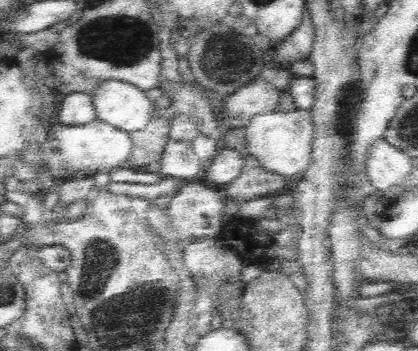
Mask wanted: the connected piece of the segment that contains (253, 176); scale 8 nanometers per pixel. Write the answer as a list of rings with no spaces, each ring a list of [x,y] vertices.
[[[224,128],[222,138],[226,142],[226,148],[232,148],[240,156],[244,156],[244,164],[242,164],[238,178],[234,178],[226,186],[220,186],[222,190],[228,192],[224,196],[230,196],[230,198],[238,200],[238,204],[240,204],[240,202],[248,202],[248,200],[262,198],[262,196],[272,196],[274,192],[280,192],[286,188],[286,182],[290,182],[290,180],[286,180],[274,172],[268,172],[254,156],[250,156],[250,152],[246,148],[244,128],[234,128],[234,130]]]

